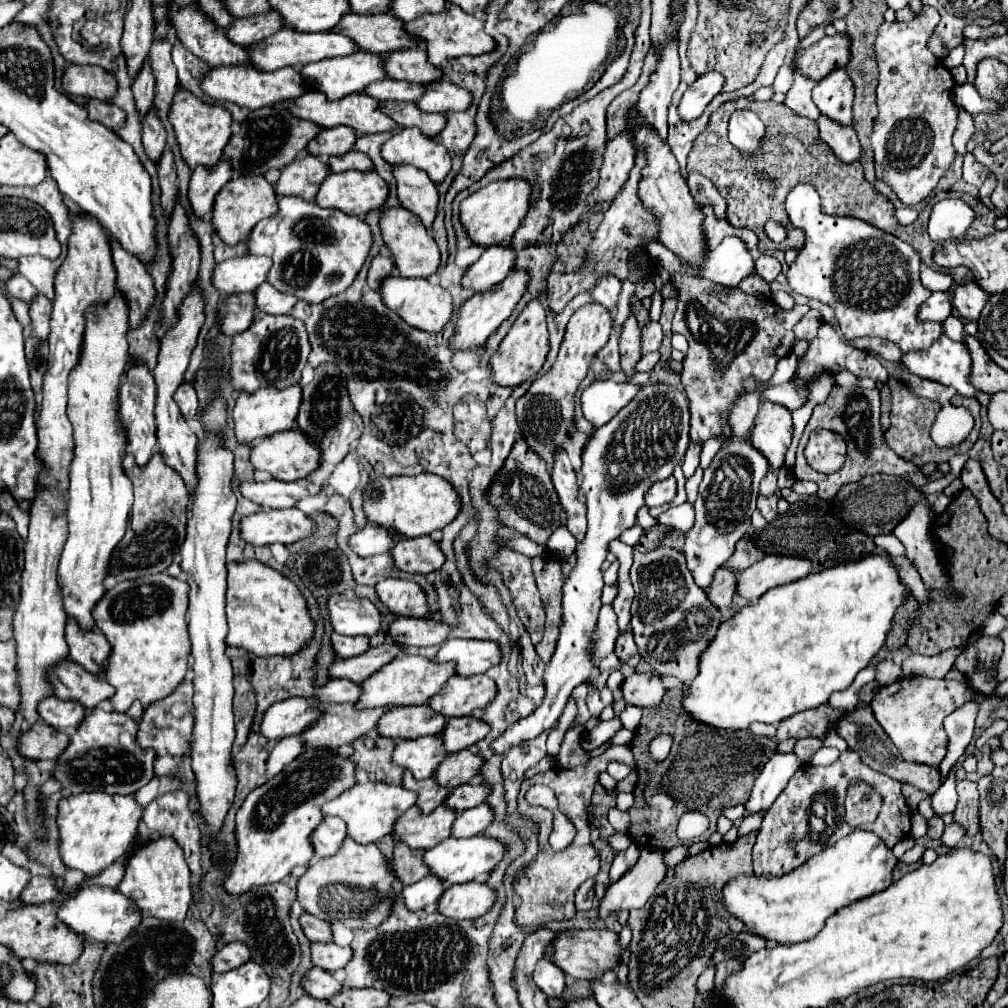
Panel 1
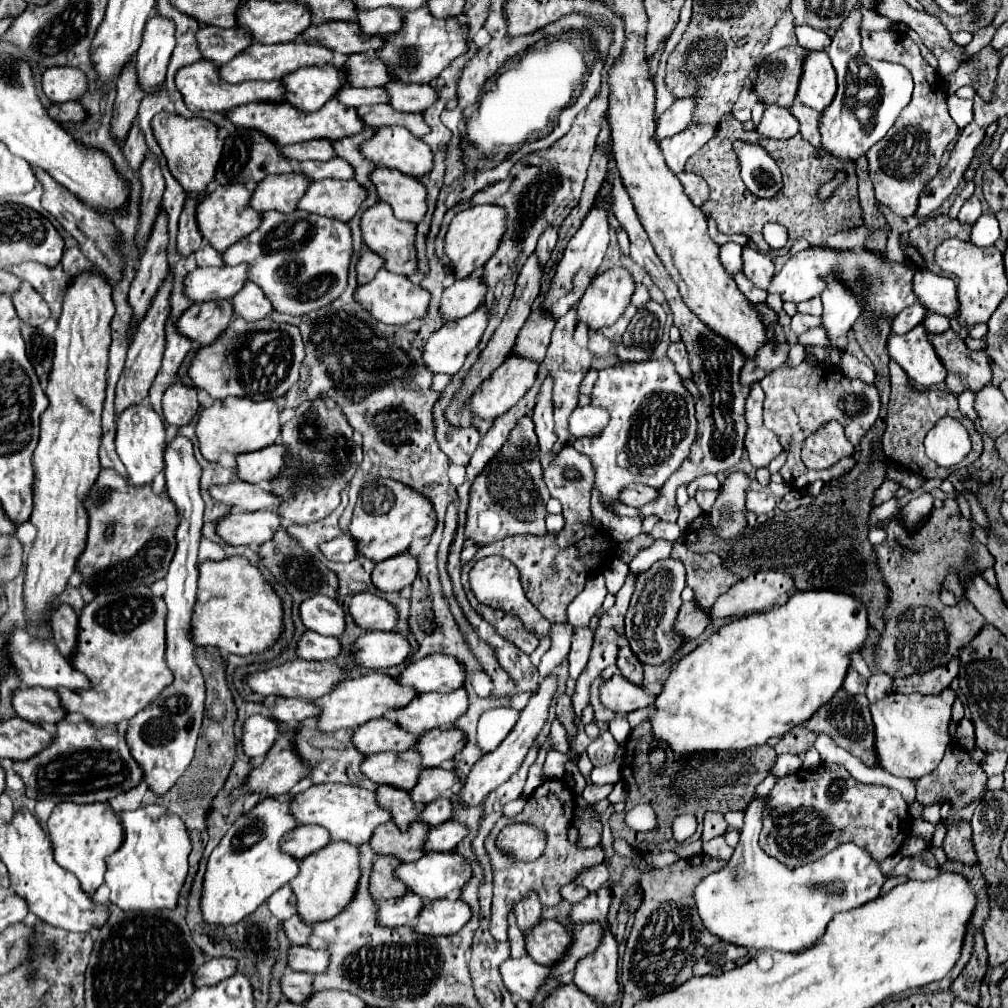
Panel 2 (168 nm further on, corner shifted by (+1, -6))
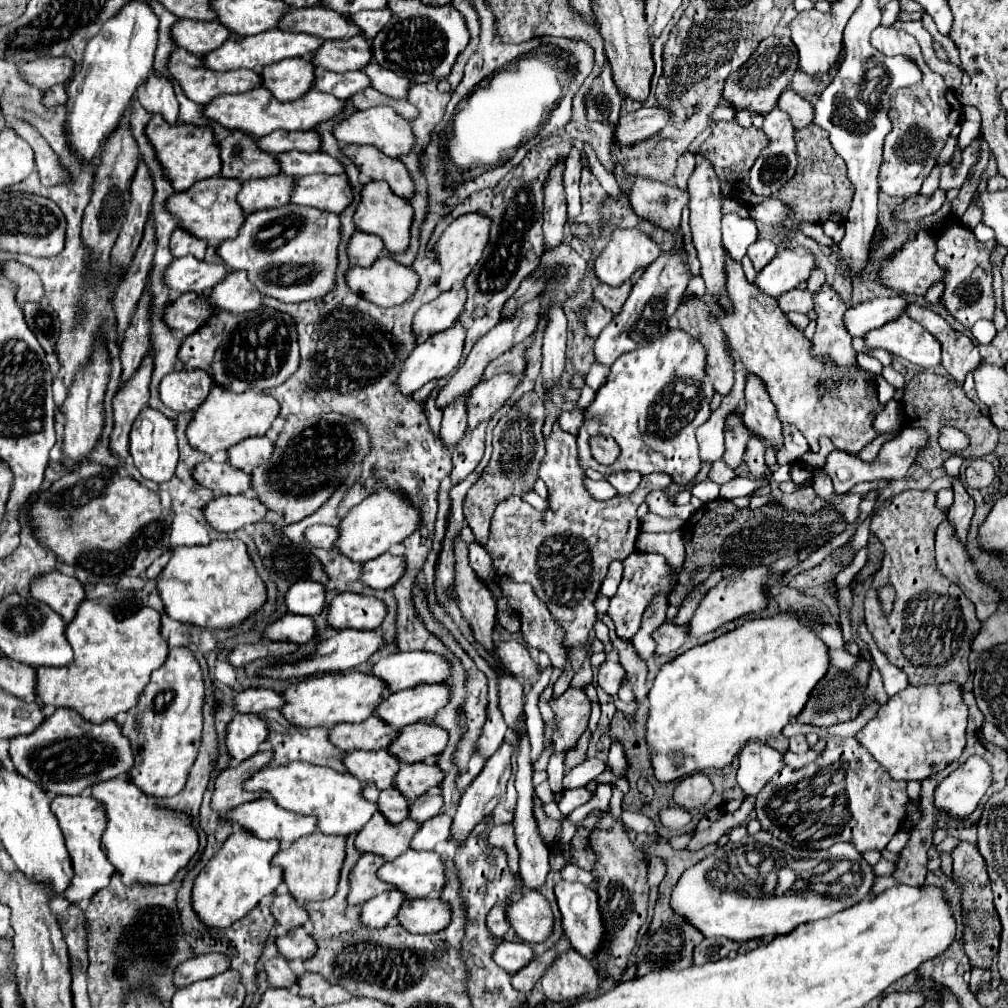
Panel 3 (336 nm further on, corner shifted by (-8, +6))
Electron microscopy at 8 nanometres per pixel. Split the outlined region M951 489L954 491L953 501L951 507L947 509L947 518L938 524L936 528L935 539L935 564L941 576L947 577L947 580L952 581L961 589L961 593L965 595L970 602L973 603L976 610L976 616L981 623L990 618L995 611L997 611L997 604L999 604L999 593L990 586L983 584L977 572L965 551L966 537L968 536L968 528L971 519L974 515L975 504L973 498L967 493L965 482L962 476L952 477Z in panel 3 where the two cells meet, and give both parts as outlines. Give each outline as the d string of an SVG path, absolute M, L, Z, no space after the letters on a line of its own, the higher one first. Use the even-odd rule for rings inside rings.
M962 476L952 477L951 484L951 489L954 491L954 503L947 509L947 519L954 526L959 541L965 544L975 504L973 498L966 491L966 484Z
M946 518L942 523L938 524L936 528L935 539L935 564L939 570L941 576L947 577L947 580L952 581L961 589L961 593L965 595L970 602L973 603L976 610L976 616L981 623L984 623L986 619L990 618L995 611L997 611L997 604L999 604L999 593L990 586L983 584L977 572L968 557L967 551L965 551L965 544L959 541L958 535L956 535L955 528L950 524L950 521Z

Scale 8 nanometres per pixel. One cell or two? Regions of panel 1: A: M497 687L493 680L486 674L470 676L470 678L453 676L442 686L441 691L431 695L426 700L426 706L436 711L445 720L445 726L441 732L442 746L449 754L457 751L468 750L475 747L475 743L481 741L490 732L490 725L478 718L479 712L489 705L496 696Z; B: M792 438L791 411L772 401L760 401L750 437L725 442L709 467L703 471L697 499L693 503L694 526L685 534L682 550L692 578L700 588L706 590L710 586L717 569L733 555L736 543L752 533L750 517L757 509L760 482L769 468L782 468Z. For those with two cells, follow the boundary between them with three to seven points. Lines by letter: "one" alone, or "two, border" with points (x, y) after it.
A: two, border (477, 717), (475, 715), (453, 716), (446, 721)
B: two, border (750, 437), (751, 444), (765, 458), (766, 464), (769, 467)

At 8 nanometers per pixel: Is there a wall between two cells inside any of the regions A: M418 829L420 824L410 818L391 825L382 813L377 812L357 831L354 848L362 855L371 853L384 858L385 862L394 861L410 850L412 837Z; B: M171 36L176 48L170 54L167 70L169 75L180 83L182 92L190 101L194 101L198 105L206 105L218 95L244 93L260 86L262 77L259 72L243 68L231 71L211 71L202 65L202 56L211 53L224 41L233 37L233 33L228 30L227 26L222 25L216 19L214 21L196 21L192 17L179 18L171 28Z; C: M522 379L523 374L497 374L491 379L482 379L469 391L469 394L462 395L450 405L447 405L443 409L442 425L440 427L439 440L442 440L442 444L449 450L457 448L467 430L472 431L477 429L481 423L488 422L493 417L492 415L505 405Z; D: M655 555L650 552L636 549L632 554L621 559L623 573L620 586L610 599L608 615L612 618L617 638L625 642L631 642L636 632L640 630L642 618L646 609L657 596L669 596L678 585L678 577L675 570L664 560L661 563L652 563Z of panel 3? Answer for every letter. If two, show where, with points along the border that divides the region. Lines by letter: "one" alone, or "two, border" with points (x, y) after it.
A: one
B: two, border (176, 48), (185, 48), (200, 58)
C: two, border (467, 394), (465, 400), (467, 429)
D: one

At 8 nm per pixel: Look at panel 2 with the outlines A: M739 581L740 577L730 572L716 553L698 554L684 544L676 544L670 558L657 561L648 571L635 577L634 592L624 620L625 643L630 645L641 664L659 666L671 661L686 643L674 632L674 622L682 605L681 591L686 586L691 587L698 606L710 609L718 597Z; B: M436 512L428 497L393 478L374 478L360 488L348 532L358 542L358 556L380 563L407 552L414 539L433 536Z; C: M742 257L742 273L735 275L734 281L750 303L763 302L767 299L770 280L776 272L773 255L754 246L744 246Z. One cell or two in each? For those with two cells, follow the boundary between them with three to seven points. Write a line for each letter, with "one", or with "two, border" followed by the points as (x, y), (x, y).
A: two, border (670, 558), (678, 558), (681, 561), (685, 569), (686, 585)
B: one
C: two, border (742, 273), (758, 287), (766, 291)

